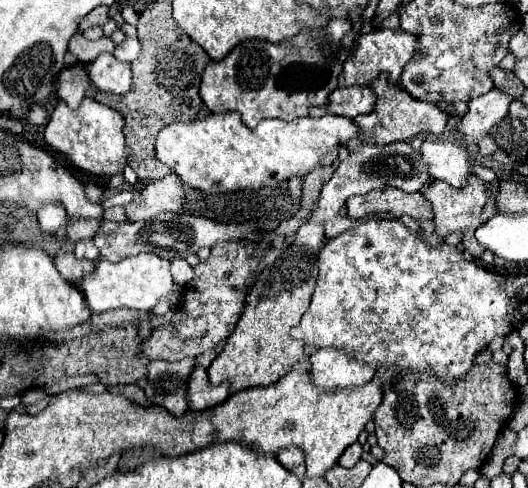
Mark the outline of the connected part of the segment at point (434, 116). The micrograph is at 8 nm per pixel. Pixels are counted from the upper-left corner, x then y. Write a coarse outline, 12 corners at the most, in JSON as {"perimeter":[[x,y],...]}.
{"perimeter":[[380,74],[354,122],[378,146],[442,134],[448,114]]}

